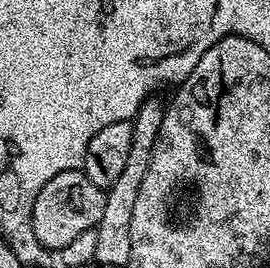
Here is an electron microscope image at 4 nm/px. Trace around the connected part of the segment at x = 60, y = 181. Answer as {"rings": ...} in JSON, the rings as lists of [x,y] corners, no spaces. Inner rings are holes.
{"rings":[[[81,169],[60,172],[60,176],[52,176],[44,188],[40,188],[40,196],[36,196],[36,204],[32,208],[32,228],[36,232],[36,240],[45,250],[59,252],[68,246],[82,232],[95,229],[104,216],[106,191],[101,190]]]}

